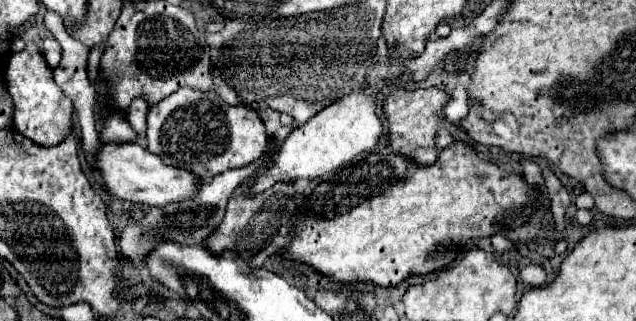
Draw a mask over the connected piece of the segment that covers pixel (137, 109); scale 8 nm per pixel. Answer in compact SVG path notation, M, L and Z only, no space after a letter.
M136 98L132 100L126 118L130 122L130 126L138 132L138 142L144 144L144 134L146 134L146 114L148 114L148 102L144 98Z

